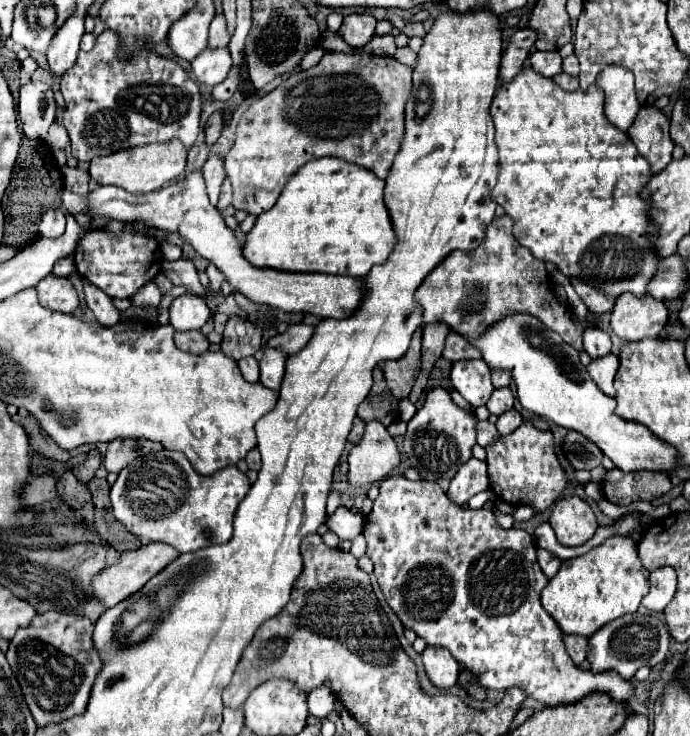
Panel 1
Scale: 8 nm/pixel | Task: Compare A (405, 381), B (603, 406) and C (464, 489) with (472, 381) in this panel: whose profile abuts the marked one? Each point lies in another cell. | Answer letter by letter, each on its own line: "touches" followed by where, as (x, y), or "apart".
A: apart
B: touches (486, 363)
C: apart

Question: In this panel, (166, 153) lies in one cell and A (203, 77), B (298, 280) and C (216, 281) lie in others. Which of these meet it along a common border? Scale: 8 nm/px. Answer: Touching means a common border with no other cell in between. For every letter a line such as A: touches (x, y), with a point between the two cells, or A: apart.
A: apart
B: touches (142, 192)
C: apart

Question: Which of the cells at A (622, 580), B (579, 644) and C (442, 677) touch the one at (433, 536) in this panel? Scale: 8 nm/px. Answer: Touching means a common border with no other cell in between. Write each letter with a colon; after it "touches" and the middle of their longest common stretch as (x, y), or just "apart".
A: touches (547, 611)
B: touches (569, 654)
C: touches (448, 651)

